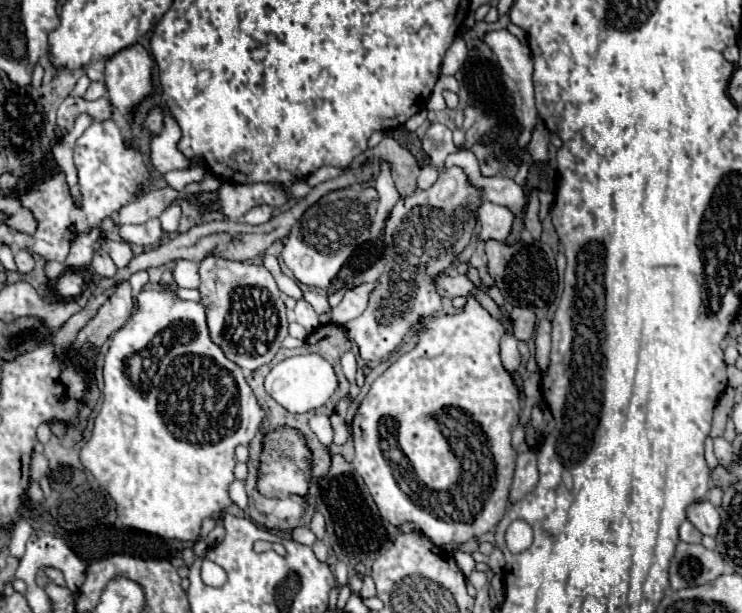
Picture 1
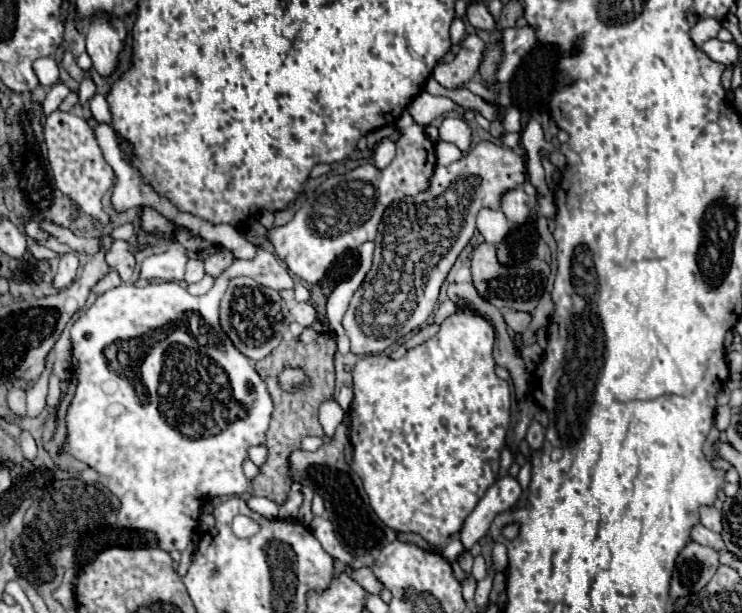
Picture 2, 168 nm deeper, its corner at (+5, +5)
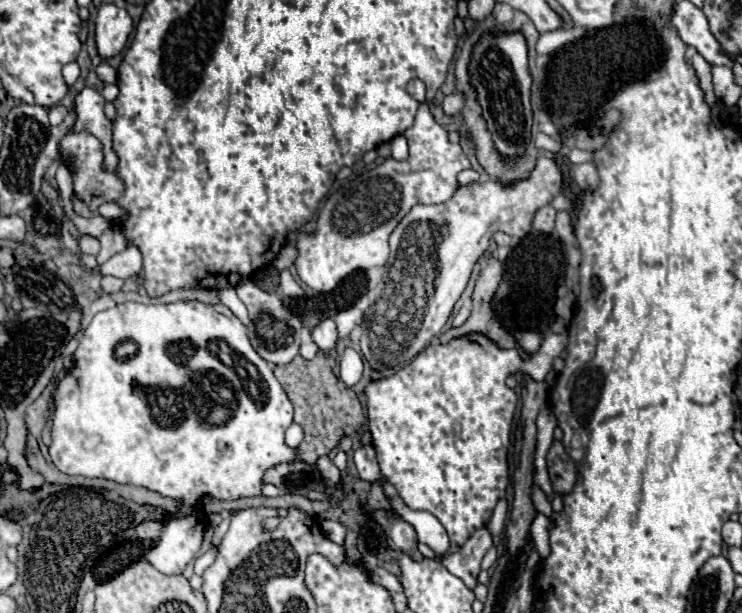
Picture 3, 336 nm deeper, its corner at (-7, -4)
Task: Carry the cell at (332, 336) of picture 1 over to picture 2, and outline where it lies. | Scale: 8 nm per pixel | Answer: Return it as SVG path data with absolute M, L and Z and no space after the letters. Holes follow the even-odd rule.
M322 333L314 343L298 343L298 341L282 341L268 357L256 361L258 375L268 383L268 389L274 399L274 413L270 421L270 429L266 433L266 447L268 447L268 461L260 467L260 475L252 481L252 495L268 497L276 503L286 501L290 491L290 477L288 477L288 455L300 447L302 439L308 435L322 437L324 431L318 423L318 407L322 401L330 399L334 393L334 363L332 355L336 351L336 341L332 335ZM284 367L302 367L308 381L296 387L296 391L282 391L278 385L278 373Z

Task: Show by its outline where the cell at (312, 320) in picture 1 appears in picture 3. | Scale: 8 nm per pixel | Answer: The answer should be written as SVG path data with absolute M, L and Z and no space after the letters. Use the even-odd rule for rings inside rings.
M332 318L322 320L314 330L312 330L312 338L314 342L320 346L320 350L330 350L332 346L336 346L336 324Z

